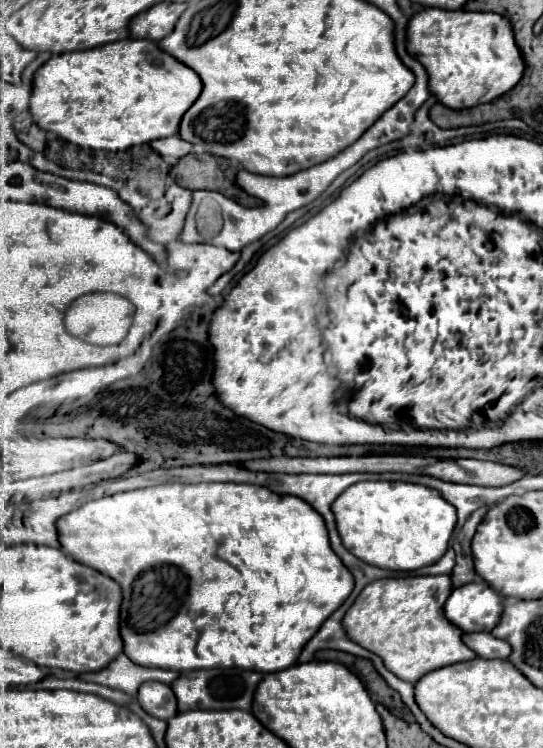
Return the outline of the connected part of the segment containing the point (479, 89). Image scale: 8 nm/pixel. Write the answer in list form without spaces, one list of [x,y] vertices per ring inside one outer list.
[[[424,8],[410,16],[406,28],[406,50],[414,56],[428,72],[428,88],[430,92],[448,108],[468,108],[484,102],[496,100],[500,94],[512,90],[516,82],[522,78],[522,58],[516,50],[516,42],[512,38],[512,26],[508,20],[500,18],[500,14],[492,12],[468,12],[468,10],[444,10],[444,8]]]

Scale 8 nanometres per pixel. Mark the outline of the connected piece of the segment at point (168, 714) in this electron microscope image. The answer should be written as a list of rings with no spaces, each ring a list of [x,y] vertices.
[[[144,682],[136,694],[140,706],[146,714],[158,720],[170,720],[178,714],[178,704],[172,688],[162,682]]]

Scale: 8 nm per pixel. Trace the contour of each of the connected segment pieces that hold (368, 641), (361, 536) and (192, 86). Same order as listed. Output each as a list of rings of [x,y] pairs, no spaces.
[[[408,576],[408,578],[374,580],[368,586],[364,586],[364,590],[356,596],[354,604],[346,610],[342,618],[344,632],[354,644],[380,656],[384,666],[400,680],[414,684],[418,682],[420,676],[436,668],[476,658],[476,654],[472,654],[472,650],[468,650],[468,646],[460,642],[462,632],[456,630],[454,626],[448,626],[448,622],[444,622],[444,616],[440,614],[444,598],[448,598],[448,590],[452,590],[448,576]]]
[[[358,482],[356,486],[350,486],[344,494],[340,494],[340,498],[336,498],[336,502],[332,504],[332,512],[336,516],[342,544],[346,546],[346,550],[350,550],[350,554],[370,566],[402,572],[412,572],[438,562],[446,552],[452,530],[456,526],[456,510],[452,510],[452,506],[448,506],[448,502],[440,498],[438,490],[410,482]]]
[[[124,38],[100,48],[52,56],[34,74],[30,114],[42,130],[56,134],[70,144],[92,150],[126,150],[136,144],[146,144],[156,138],[176,134],[180,118],[192,106],[192,102],[196,102],[200,90],[202,82],[194,74],[194,70],[160,50],[158,44],[148,40]]]

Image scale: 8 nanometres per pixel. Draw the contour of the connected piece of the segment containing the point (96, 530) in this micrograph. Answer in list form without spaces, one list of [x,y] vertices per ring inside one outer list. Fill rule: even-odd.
[[[210,482],[210,484],[160,484],[140,490],[130,490],[122,494],[112,494],[100,500],[86,502],[78,510],[62,516],[58,522],[58,538],[62,548],[72,560],[86,564],[100,574],[106,574],[120,582],[122,604],[120,604],[120,636],[124,642],[124,654],[138,666],[162,668],[174,672],[190,672],[200,668],[240,668],[254,672],[276,672],[292,666],[304,648],[304,644],[318,632],[324,620],[348,598],[354,588],[354,578],[348,574],[344,564],[332,554],[326,526],[320,514],[312,510],[302,498],[274,494],[268,488],[252,484],[232,484],[232,482]]]

